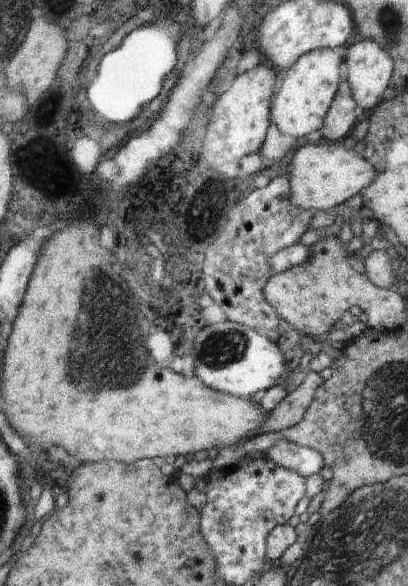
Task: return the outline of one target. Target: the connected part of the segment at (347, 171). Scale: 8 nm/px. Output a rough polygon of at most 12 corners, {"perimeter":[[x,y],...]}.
{"perimeter":[[341,143],[309,144],[288,164],[289,201],[338,207],[377,168]]}

